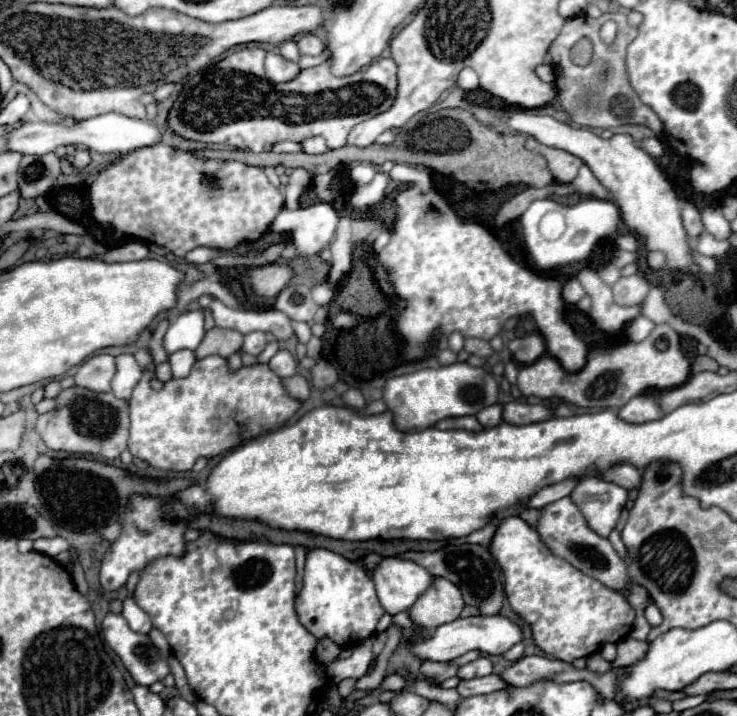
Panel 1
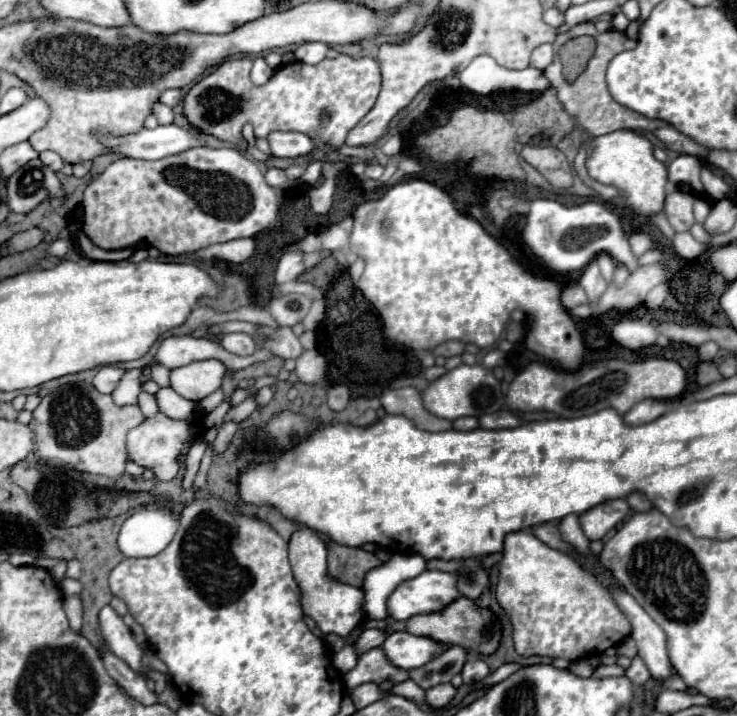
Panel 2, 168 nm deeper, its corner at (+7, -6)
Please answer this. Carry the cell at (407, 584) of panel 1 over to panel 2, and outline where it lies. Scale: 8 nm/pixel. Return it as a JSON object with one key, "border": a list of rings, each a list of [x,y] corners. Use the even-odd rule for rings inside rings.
{"border":[[[427,569],[415,579],[403,581],[389,597],[387,611],[397,621],[407,621],[413,615],[427,615],[445,609],[459,599],[457,577],[453,573]]]}

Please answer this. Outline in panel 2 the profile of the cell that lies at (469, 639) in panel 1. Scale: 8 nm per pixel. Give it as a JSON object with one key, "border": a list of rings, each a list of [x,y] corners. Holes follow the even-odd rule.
{"border":[[[395,631],[385,639],[381,649],[391,665],[409,671],[439,657],[445,651],[445,645],[429,637],[417,637],[407,631]]]}

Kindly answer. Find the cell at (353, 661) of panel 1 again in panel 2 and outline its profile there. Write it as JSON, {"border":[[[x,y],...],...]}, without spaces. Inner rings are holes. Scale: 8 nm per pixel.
{"border":[[[369,627],[369,629],[365,629],[365,631],[361,633],[361,637],[359,637],[357,645],[355,645],[355,651],[357,651],[357,653],[363,653],[363,651],[369,651],[369,649],[373,649],[373,647],[379,647],[379,645],[385,641],[387,635],[389,635],[389,633],[383,631],[383,629]]]}

